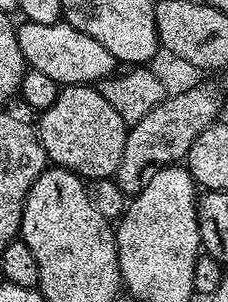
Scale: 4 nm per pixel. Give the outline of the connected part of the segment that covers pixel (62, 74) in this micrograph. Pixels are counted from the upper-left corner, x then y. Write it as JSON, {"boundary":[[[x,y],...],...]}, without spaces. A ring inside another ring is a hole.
{"boundary":[[[24,22],[16,28],[18,50],[22,50],[24,62],[28,68],[42,70],[54,82],[61,86],[70,84],[99,85],[100,81],[117,71],[118,62],[106,46],[94,42],[90,34],[82,34],[66,22],[43,24],[42,22]]]}

